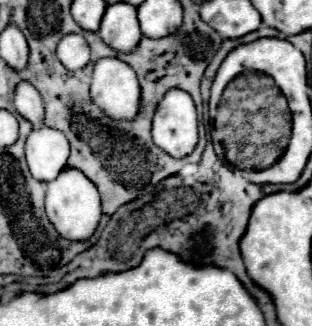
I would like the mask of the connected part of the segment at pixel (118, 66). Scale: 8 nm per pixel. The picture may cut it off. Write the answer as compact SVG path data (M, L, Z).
M102 58L96 62L90 96L112 120L134 120L140 112L138 76L118 58Z

